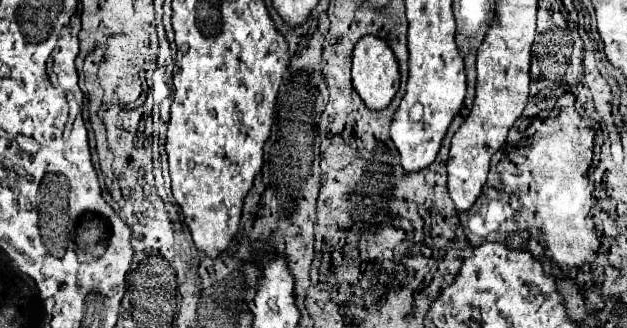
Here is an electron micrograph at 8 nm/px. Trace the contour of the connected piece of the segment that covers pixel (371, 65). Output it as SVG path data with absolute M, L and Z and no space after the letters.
M365 36L355 46L351 76L353 76L355 92L361 96L365 106L371 108L371 110L387 108L391 104L393 96L397 94L397 88L399 88L399 66L397 66L397 60L395 60L391 48L383 40L375 38L375 36Z

